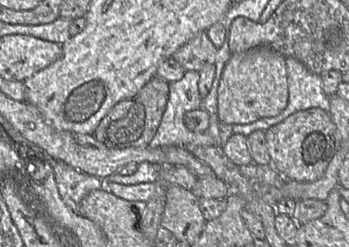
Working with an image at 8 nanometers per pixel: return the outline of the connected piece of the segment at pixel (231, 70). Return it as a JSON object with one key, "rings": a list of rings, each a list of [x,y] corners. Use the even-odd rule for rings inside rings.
{"rings":[[[267,47],[253,48],[232,55],[225,65],[217,90],[217,116],[224,124],[252,123],[279,115],[288,97],[286,57]]]}

